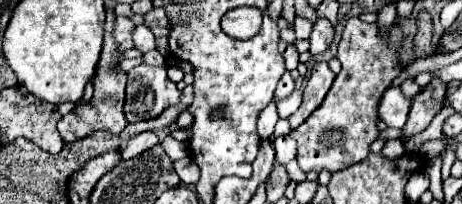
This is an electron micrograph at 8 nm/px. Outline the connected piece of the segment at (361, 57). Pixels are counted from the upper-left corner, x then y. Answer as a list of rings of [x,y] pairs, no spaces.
[[[357,17],[347,19],[343,37],[339,41],[337,59],[343,69],[329,89],[325,101],[313,111],[291,137],[297,139],[297,161],[307,171],[329,171],[337,173],[345,167],[361,163],[369,157],[371,143],[379,137],[379,101],[381,95],[391,87],[393,79],[403,71],[399,63],[399,51],[403,45],[403,31],[397,23],[391,25],[387,43],[379,37],[377,23],[363,23]]]

